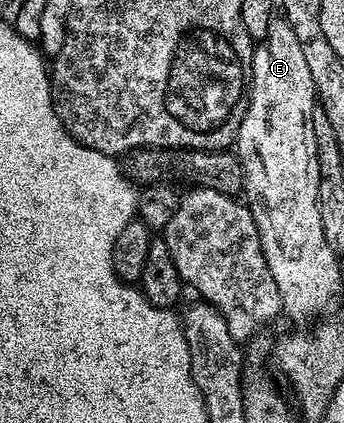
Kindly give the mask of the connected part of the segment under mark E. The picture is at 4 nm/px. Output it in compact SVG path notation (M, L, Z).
M274 19L265 40L260 41L253 49L253 61L247 81L247 99L237 124L235 151L245 171L243 192L246 197L253 192L259 196L259 200L247 198L247 202L263 202L263 192L271 192L273 196L277 196L275 192L285 192L287 196L291 192L309 192L309 186L313 186L313 176L319 178L317 139L313 129L313 104L315 108L316 100L317 89L313 86L307 58L303 58L303 46L299 46L299 38L295 38L295 30L288 20Z

